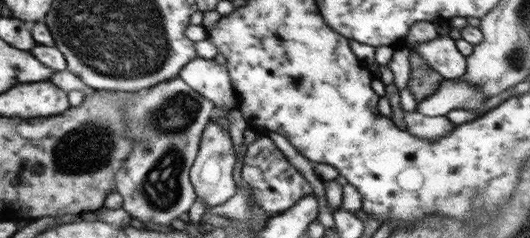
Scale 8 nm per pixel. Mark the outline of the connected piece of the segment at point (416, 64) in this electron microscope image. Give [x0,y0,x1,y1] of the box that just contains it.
[408,52,446,102]

